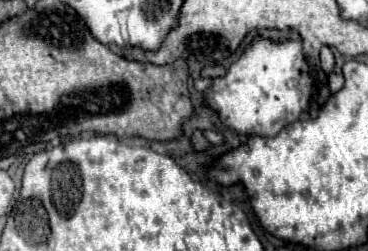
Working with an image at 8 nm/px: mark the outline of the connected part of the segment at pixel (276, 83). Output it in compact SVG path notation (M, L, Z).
M255 37L243 55L231 63L225 77L215 77L203 93L205 103L217 111L221 123L241 135L273 137L287 123L295 121L295 113L309 109L311 97L317 93L313 67L309 65L303 43L299 39L271 41Z

